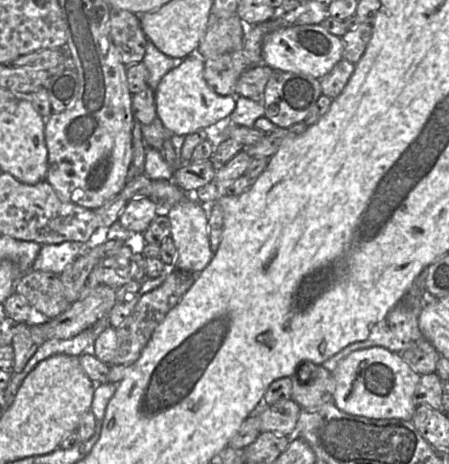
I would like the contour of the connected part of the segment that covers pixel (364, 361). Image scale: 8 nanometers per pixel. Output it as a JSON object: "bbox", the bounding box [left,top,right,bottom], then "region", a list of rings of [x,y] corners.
{"bbox":[331,346,421,421],"region":[[[380,346],[356,350],[331,373],[336,383],[333,402],[341,411],[370,419],[412,421],[416,409],[414,394],[421,375],[399,353]]]}

